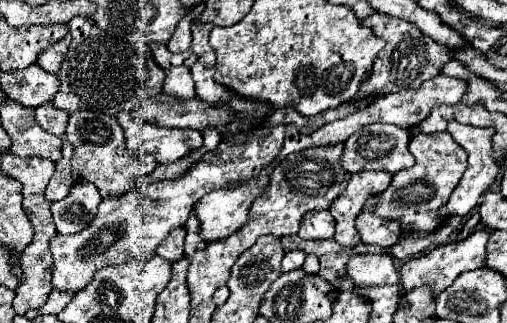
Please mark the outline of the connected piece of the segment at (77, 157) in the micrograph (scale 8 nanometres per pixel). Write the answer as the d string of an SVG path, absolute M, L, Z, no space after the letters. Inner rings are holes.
M79 111L69 117L67 139L75 147L71 159L71 175L75 183L95 183L101 195L123 195L133 187L133 181L141 175L149 175L157 161L147 153L131 153L125 147L123 127L117 117L97 113L97 111Z

